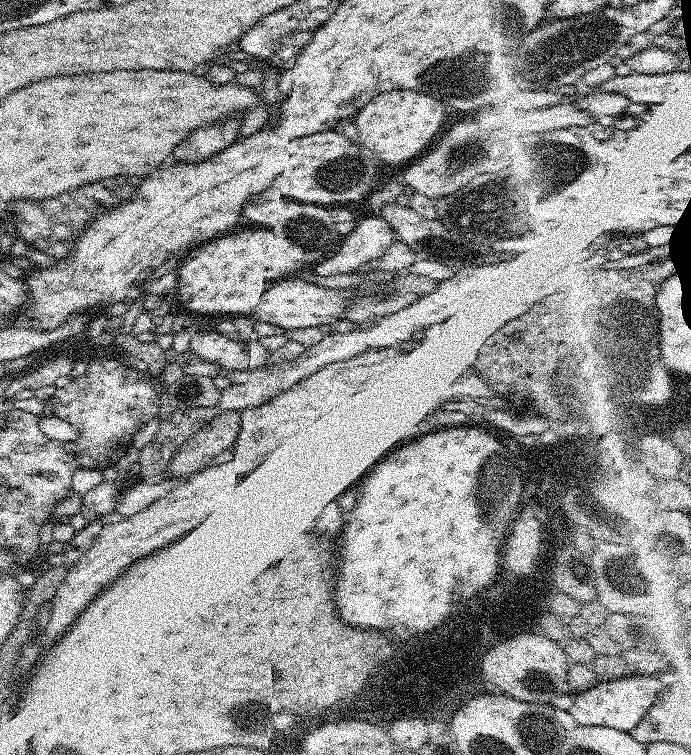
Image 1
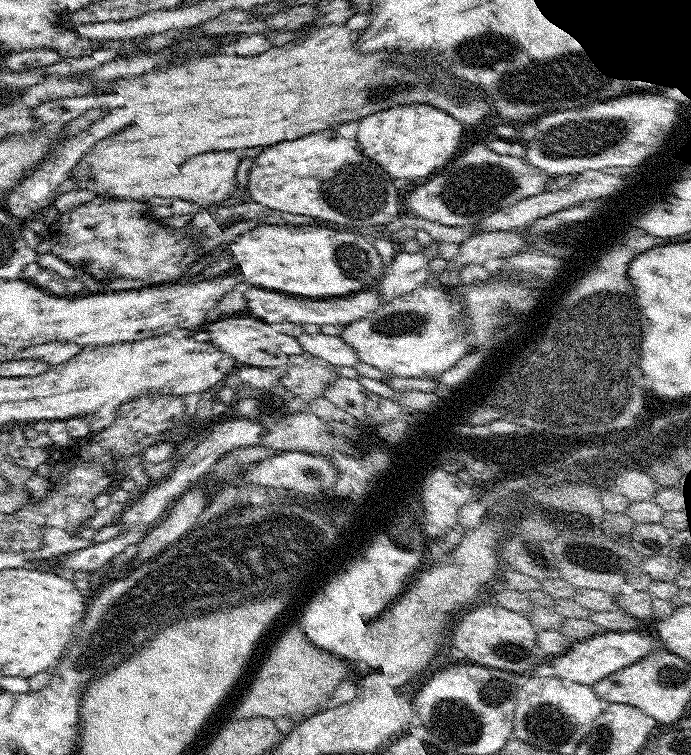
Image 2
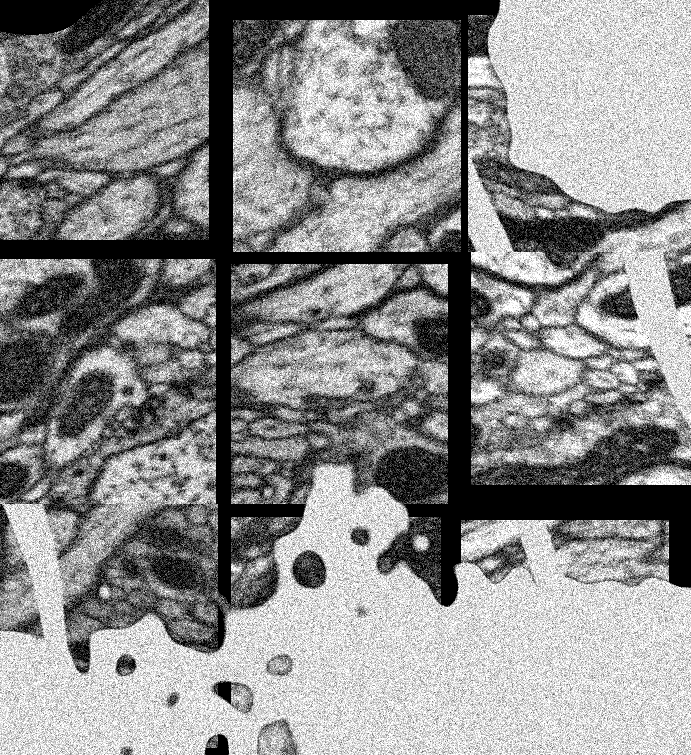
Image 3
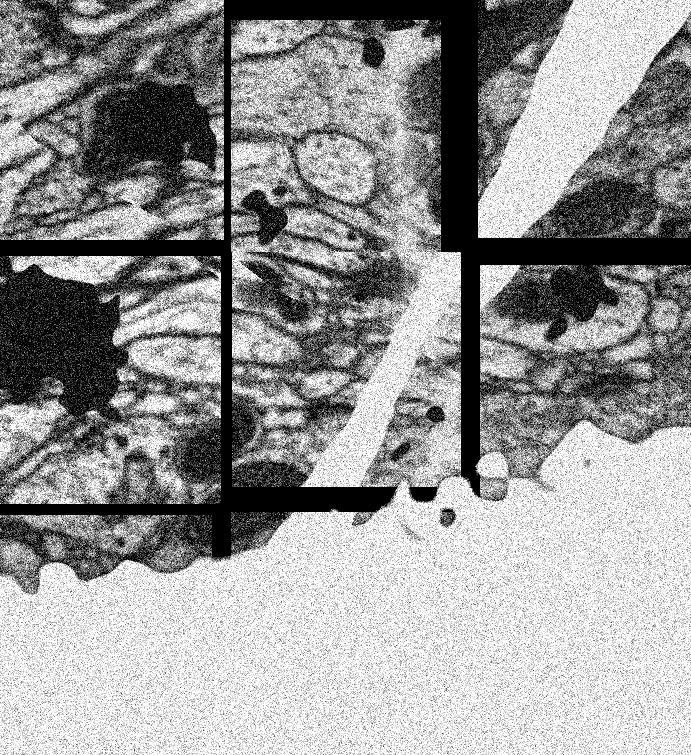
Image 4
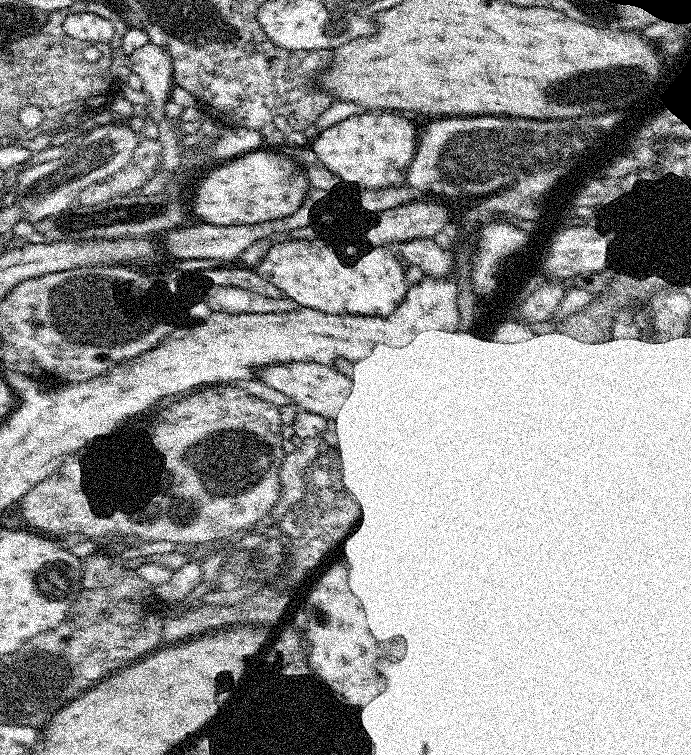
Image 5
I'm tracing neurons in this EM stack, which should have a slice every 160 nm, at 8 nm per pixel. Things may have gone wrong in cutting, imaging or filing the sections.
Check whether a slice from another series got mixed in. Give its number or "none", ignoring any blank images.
none

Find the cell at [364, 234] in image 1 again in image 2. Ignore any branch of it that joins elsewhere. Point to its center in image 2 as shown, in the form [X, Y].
[260, 344]

